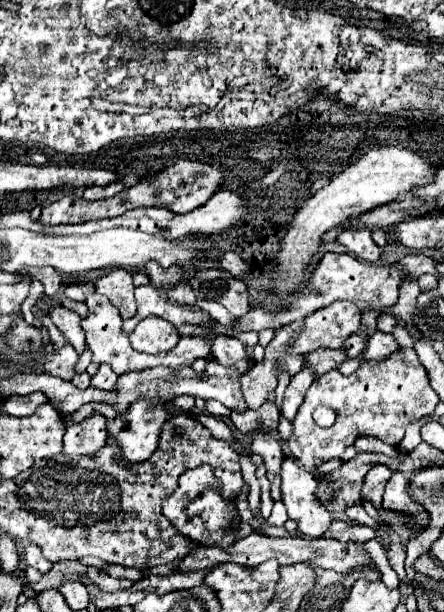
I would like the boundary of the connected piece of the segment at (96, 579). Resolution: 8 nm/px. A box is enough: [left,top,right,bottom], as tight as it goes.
[88,567,128,591]

